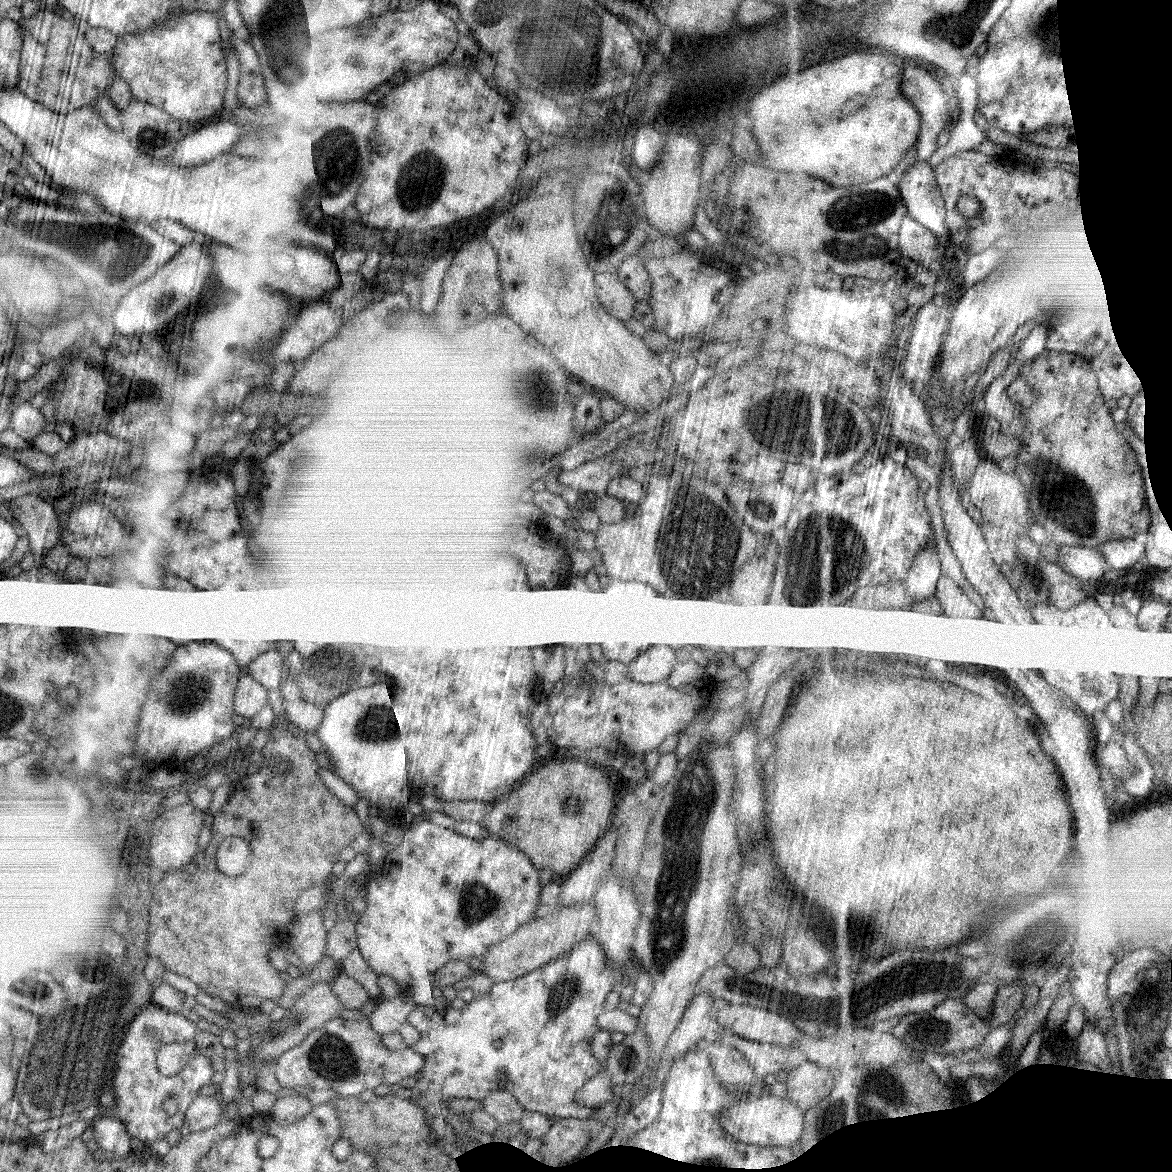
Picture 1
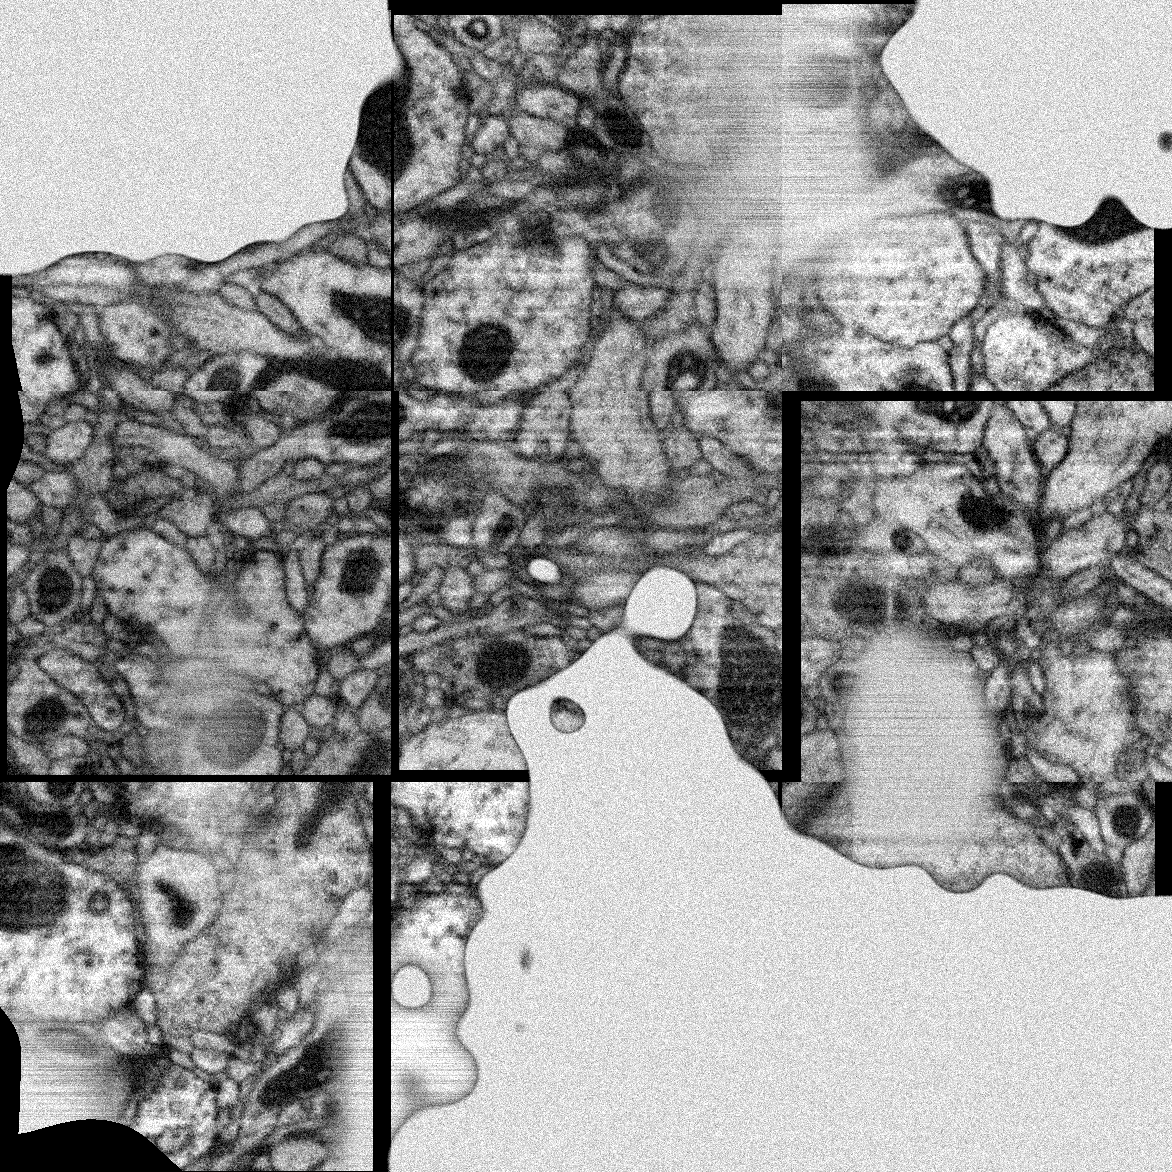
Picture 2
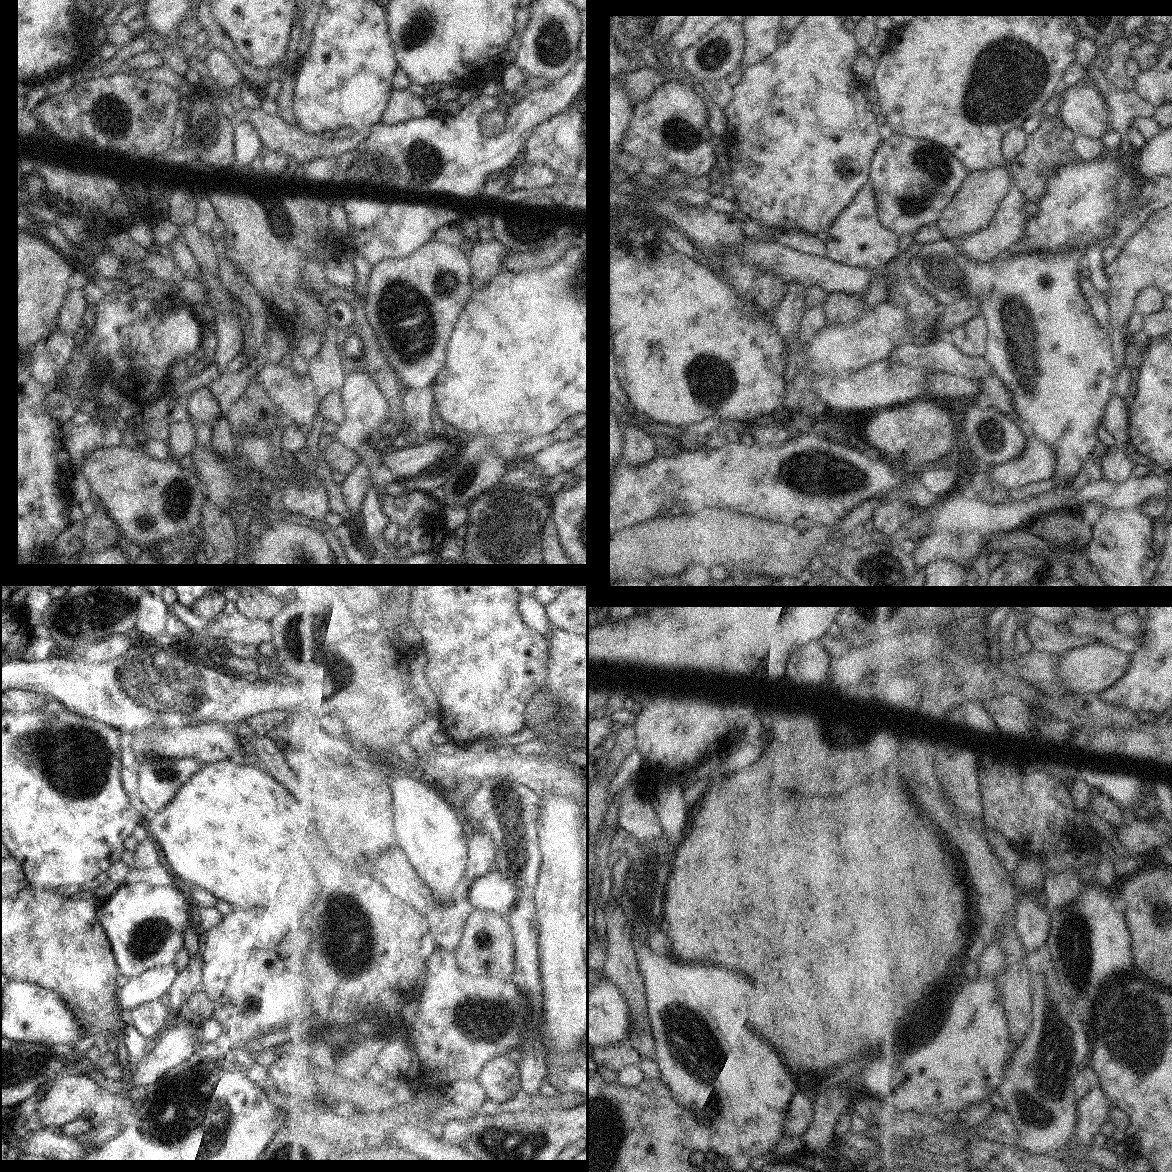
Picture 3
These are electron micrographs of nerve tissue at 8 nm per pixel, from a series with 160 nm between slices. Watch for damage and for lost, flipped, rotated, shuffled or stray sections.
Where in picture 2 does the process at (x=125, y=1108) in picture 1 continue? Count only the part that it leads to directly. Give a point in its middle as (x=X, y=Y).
(x=193, y=1107)

